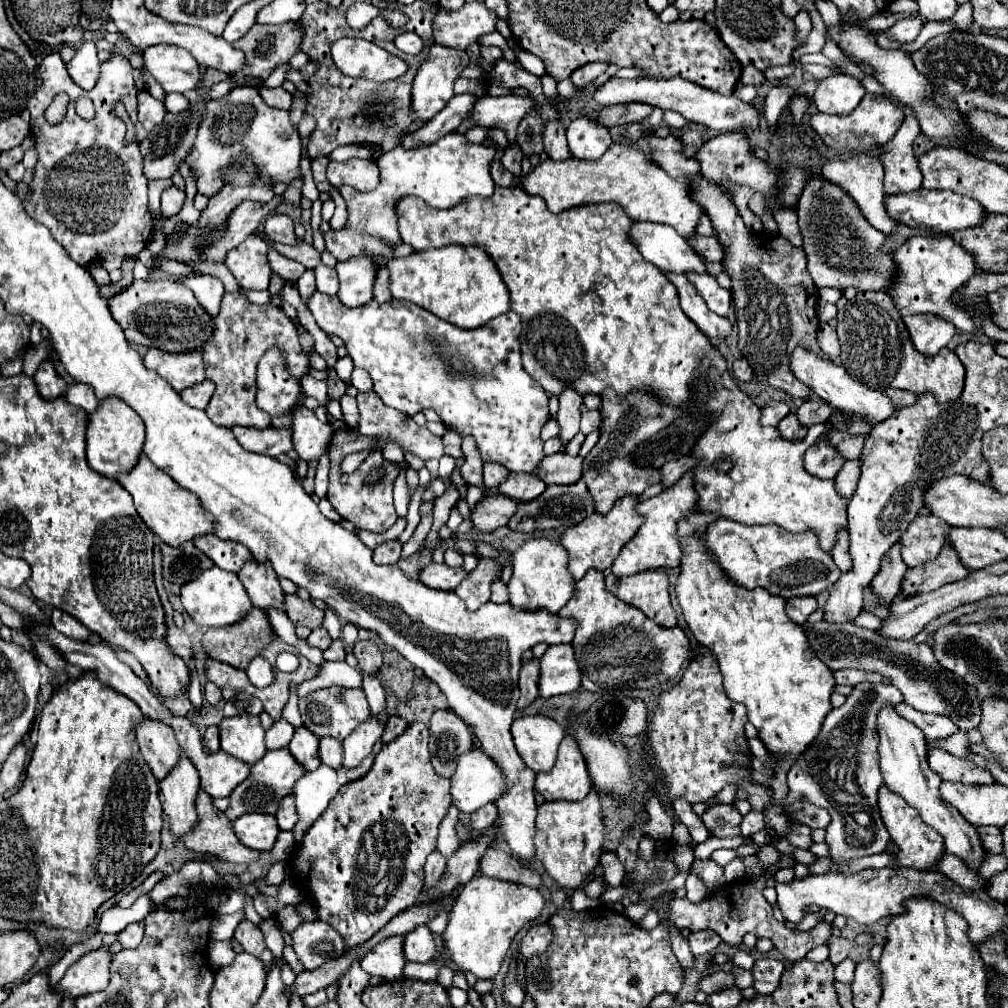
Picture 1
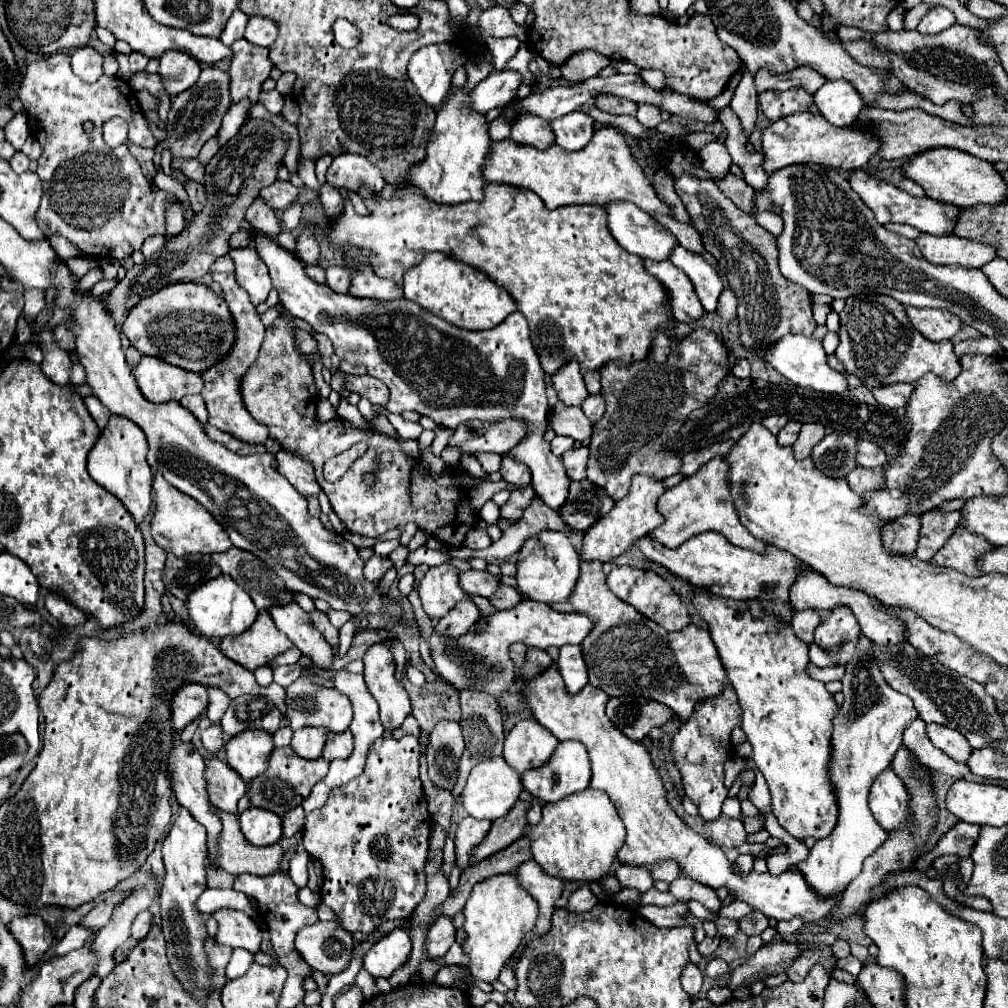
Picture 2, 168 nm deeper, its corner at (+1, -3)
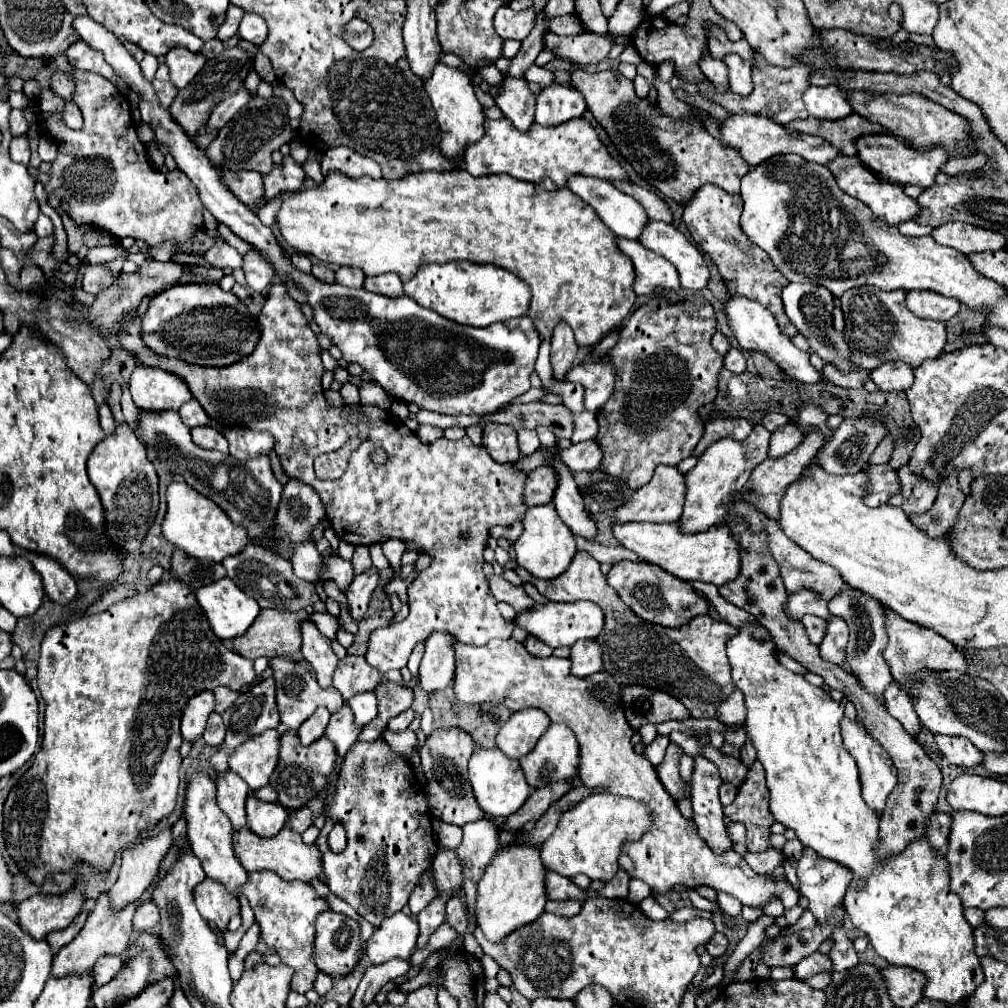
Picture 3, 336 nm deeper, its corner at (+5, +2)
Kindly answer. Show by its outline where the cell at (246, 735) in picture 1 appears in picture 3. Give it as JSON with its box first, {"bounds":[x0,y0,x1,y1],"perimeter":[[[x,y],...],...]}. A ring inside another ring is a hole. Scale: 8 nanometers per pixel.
{"bounds":[229,730,281,790],"perimeter":[[[269,730],[261,736],[249,738],[231,754],[229,768],[239,774],[251,790],[259,790],[269,784],[279,760],[279,738],[281,736],[277,730]]]}

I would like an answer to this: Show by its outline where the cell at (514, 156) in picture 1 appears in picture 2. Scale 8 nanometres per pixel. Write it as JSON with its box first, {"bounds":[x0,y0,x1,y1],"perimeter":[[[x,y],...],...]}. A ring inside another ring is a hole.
{"bounds":[511,115,555,149],"perimeter":[[[521,115],[511,127],[511,139],[521,145],[533,145],[537,149],[549,149],[549,145],[555,143],[549,123],[535,115]]]}

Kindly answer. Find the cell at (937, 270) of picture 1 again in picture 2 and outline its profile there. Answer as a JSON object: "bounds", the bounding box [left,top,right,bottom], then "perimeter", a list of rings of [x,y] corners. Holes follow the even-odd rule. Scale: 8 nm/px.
{"bounds":[915,235,995,269],"perimeter":[[[921,235],[915,239],[923,257],[933,265],[961,265],[965,269],[981,269],[985,263],[995,259],[995,251],[989,245],[961,239],[957,235],[931,237]]]}

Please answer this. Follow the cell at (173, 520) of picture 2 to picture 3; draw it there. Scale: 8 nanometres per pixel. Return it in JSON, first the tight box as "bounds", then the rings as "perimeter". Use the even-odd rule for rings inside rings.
{"bounds":[163,482,251,562],"perimeter":[[[171,482],[167,488],[167,516],[163,520],[163,536],[185,550],[193,558],[205,558],[213,562],[223,562],[227,556],[237,556],[247,544],[251,544],[245,528],[233,524],[221,508],[213,504],[207,496],[193,492],[185,482]]]}

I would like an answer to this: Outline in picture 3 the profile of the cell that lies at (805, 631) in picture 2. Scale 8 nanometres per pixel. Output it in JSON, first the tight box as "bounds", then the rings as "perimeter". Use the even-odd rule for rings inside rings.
{"bounds":[801,616,827,644],"perimeter":[[[805,616],[801,622],[803,622],[803,626],[807,628],[809,640],[811,640],[813,644],[821,644],[821,640],[825,638],[825,624],[827,624],[827,620],[817,618],[817,616]]]}

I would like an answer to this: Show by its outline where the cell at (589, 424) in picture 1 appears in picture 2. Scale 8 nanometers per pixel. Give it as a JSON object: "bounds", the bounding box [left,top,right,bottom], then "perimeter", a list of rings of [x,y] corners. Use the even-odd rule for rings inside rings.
{"bounds":[581,395,605,425],"perimeter":[[[589,395],[589,397],[583,401],[581,409],[585,411],[585,417],[595,425],[595,423],[603,417],[603,413],[605,413],[605,401],[603,401],[601,395]]]}

